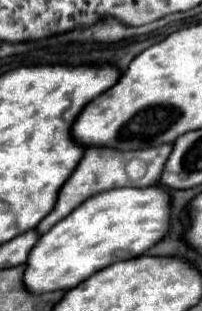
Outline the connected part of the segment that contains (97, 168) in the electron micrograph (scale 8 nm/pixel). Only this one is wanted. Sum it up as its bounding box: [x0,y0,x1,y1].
[37,143,173,235]

